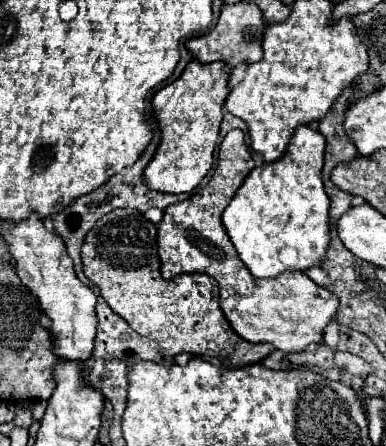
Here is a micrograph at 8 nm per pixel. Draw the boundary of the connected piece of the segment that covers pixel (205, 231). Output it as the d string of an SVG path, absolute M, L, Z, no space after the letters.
M228 131L208 185L192 199L164 209L164 219L158 223L160 271L164 279L172 279L180 273L206 273L214 277L220 287L220 309L242 339L250 343L270 343L284 355L302 353L322 343L324 329L336 315L338 297L298 271L286 271L274 279L255 279L236 255L220 217L254 167L256 163L248 151L244 131Z

